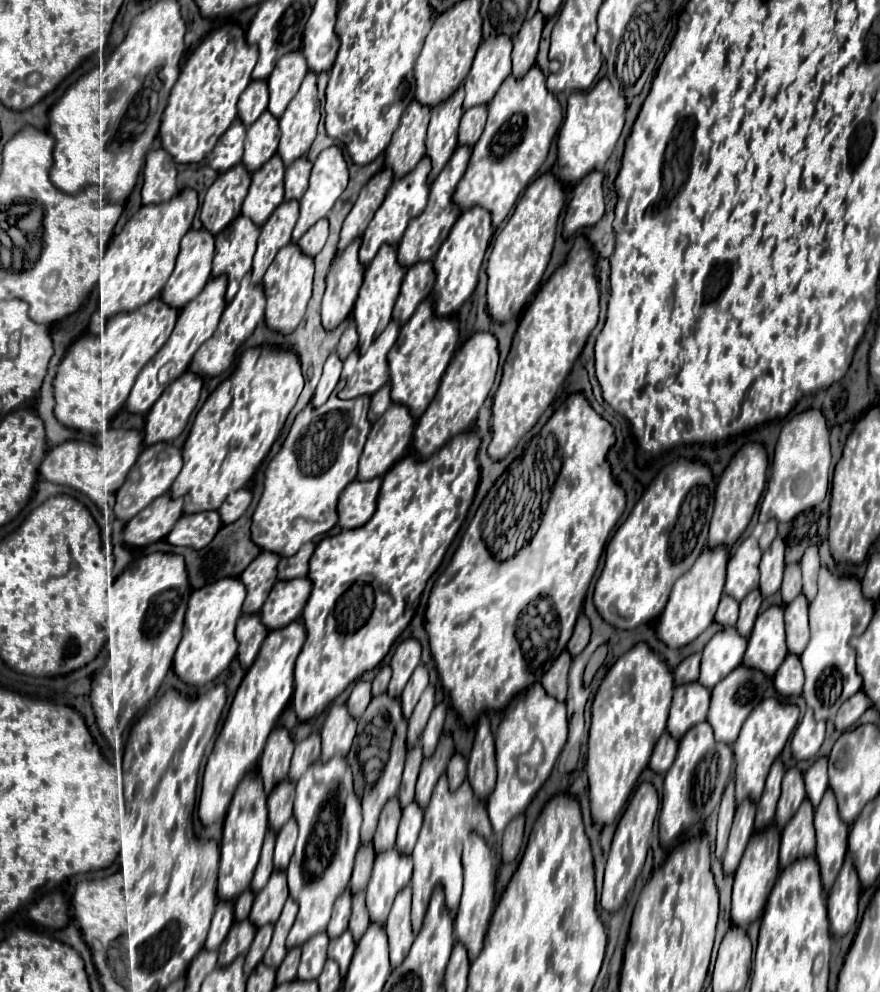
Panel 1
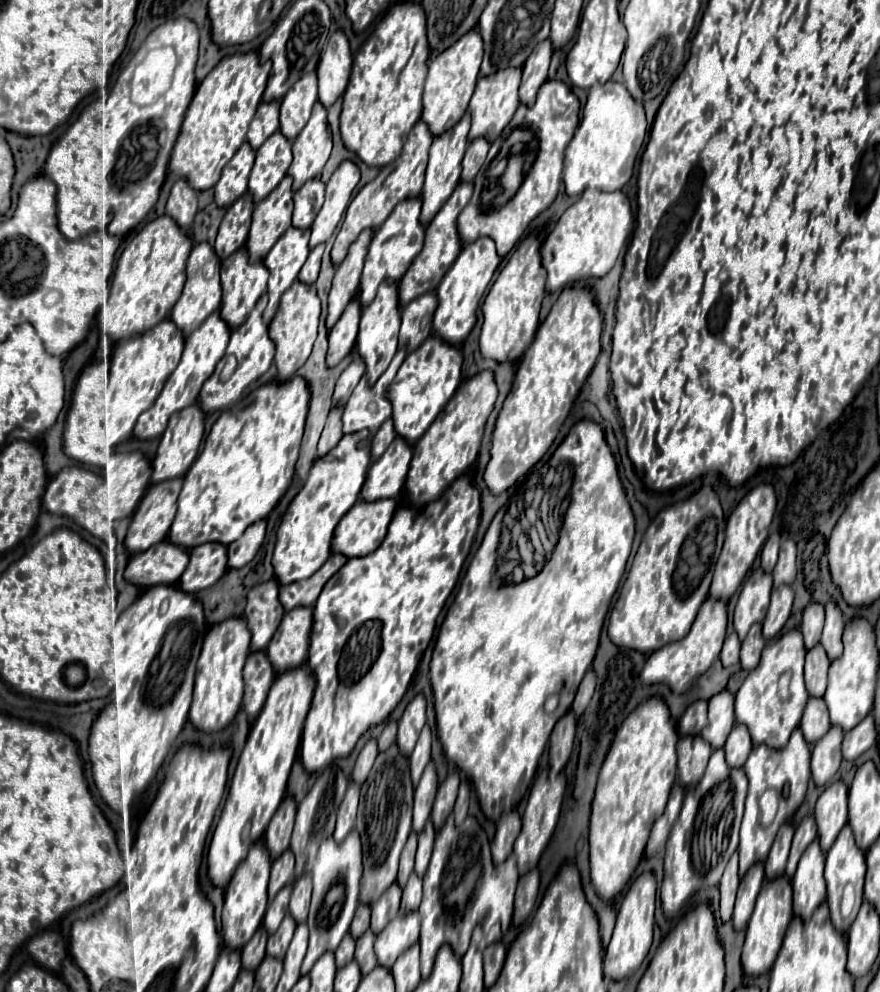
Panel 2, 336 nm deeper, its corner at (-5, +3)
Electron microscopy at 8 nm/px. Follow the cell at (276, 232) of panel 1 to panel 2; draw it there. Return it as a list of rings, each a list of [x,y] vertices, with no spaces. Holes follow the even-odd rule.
[[[289,227],[289,233],[273,245],[273,249],[263,259],[265,267],[269,269],[269,303],[265,307],[263,319],[269,323],[277,311],[279,297],[285,289],[291,287],[291,283],[297,279],[299,269],[303,267],[307,255],[309,255],[309,229],[293,229]]]

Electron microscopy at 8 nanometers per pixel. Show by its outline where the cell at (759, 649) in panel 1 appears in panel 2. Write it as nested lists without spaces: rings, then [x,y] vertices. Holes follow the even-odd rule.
[[[791,629],[783,633],[777,641],[765,645],[759,667],[749,671],[743,685],[739,687],[735,695],[735,719],[749,729],[755,745],[765,743],[777,749],[785,747],[791,731],[799,725],[805,701],[809,697],[803,681],[803,657],[805,657],[805,645],[803,645],[801,631]],[[785,671],[791,671],[791,697],[787,701],[781,701],[777,697],[777,679]]]

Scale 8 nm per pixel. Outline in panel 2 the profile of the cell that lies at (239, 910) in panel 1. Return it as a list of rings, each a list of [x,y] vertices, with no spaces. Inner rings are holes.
[[[261,925],[261,929],[257,929],[257,933],[249,939],[249,945],[245,945],[245,949],[241,949],[241,961],[243,961],[245,969],[255,969],[263,961],[265,943],[267,943],[267,931]]]

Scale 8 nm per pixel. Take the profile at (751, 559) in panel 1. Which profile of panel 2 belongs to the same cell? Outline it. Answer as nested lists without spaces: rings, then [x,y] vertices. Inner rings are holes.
[[[757,567],[749,575],[749,579],[745,579],[735,605],[735,615],[733,615],[733,623],[739,639],[745,639],[753,623],[757,621],[761,623],[765,619],[771,589],[773,589],[773,579],[761,567]]]

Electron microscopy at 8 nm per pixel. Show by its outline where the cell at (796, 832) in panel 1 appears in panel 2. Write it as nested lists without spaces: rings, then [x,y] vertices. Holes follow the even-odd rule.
[[[815,839],[803,853],[797,871],[791,879],[793,885],[793,911],[807,919],[819,903],[825,901],[825,879],[823,879],[825,853]]]

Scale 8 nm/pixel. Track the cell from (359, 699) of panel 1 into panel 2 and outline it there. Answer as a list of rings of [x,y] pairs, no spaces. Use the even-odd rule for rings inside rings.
[[[371,737],[363,749],[359,751],[359,757],[357,757],[357,763],[355,763],[355,769],[353,769],[353,781],[357,781],[359,785],[367,779],[371,767],[373,767],[373,761],[375,761],[375,755],[377,755],[377,741]]]

